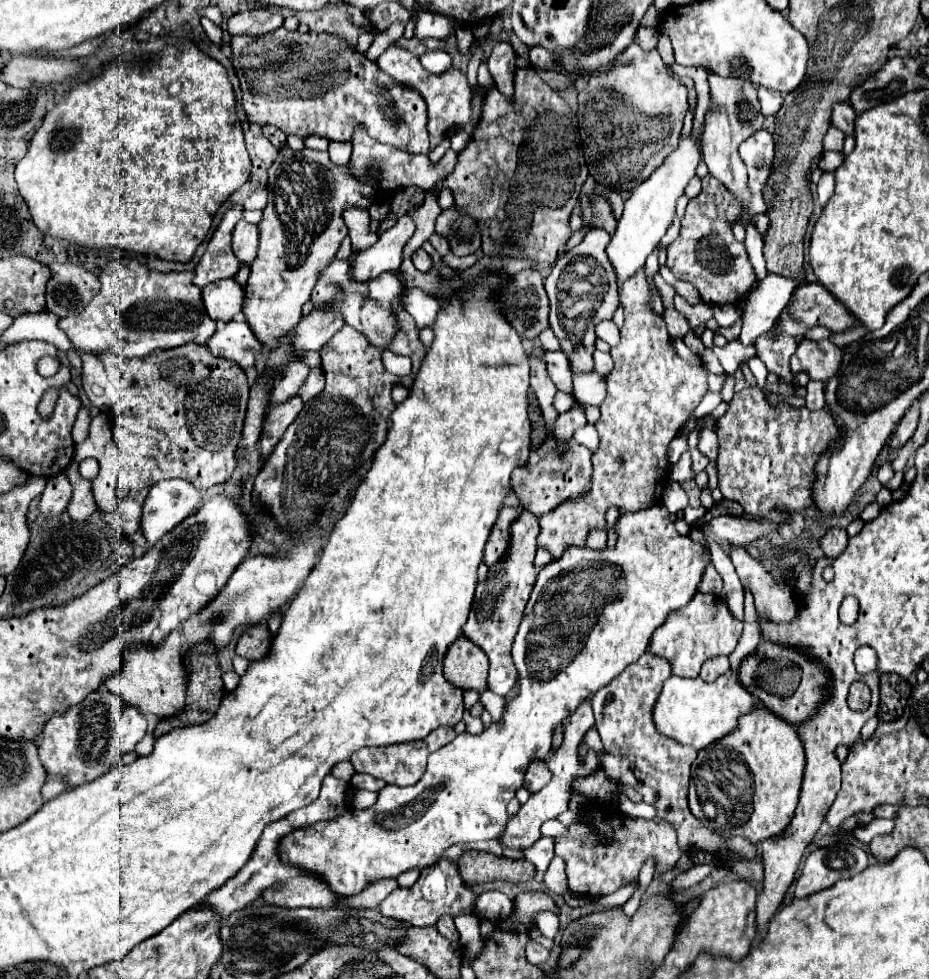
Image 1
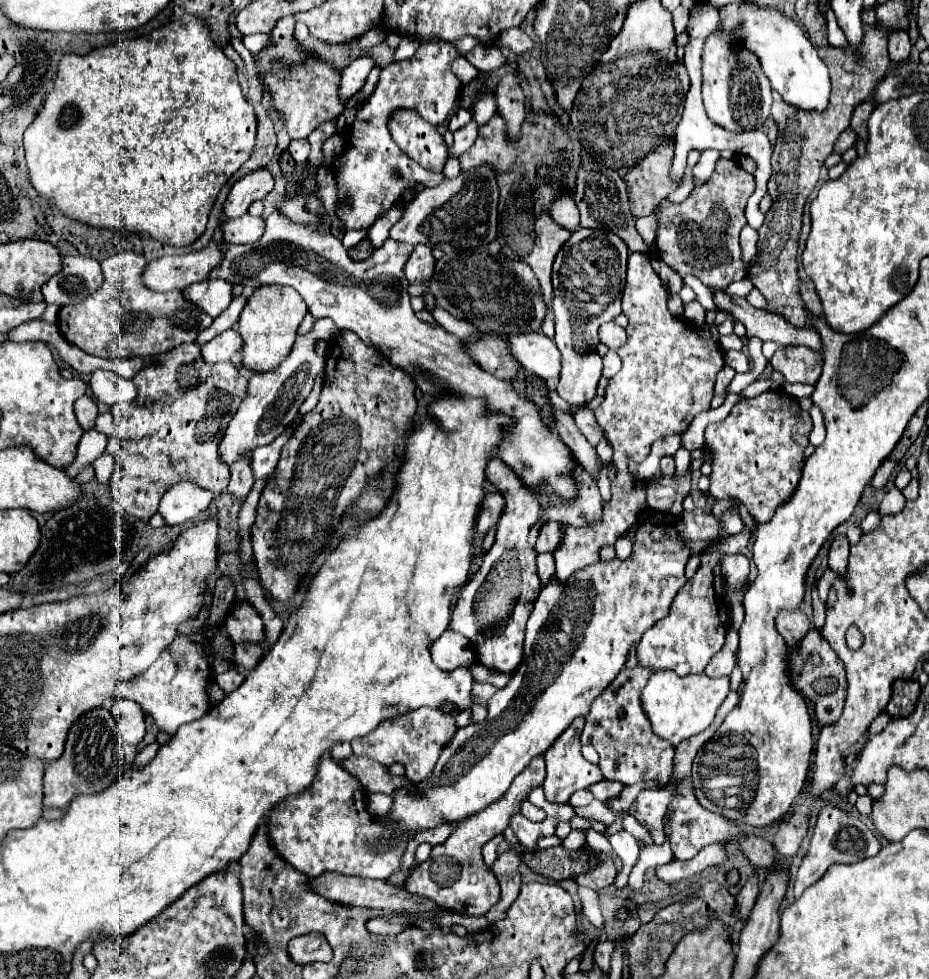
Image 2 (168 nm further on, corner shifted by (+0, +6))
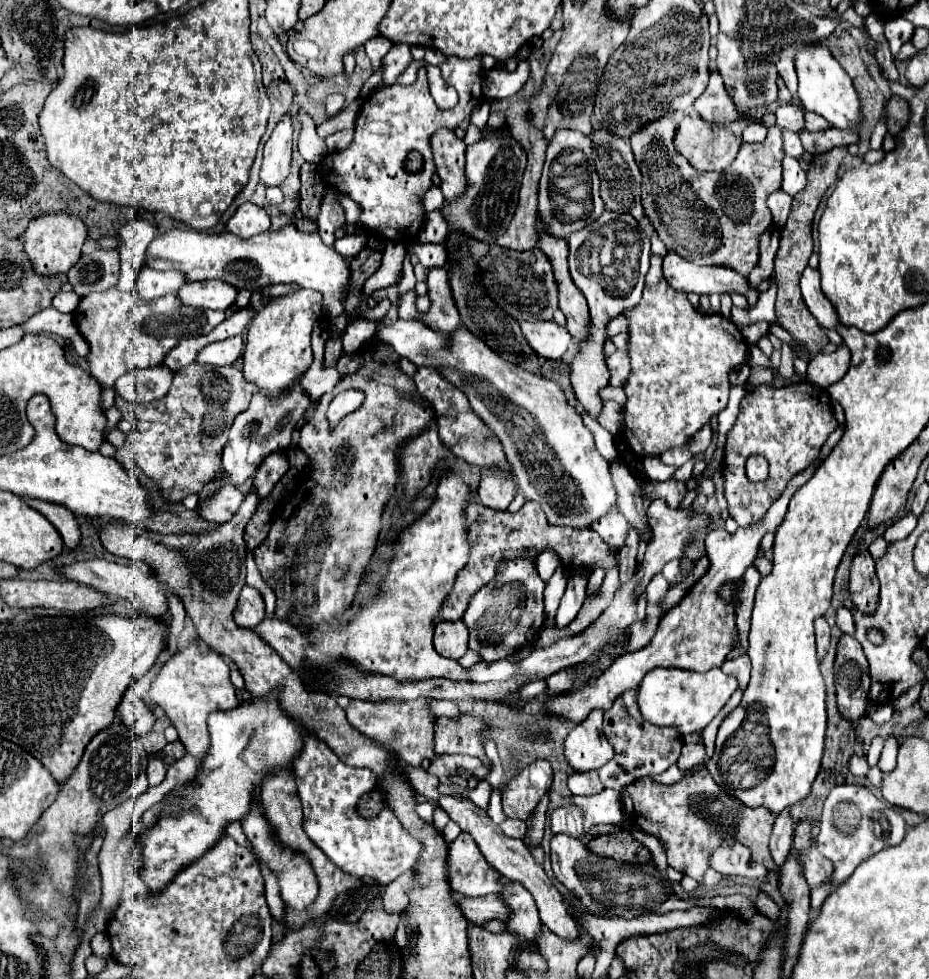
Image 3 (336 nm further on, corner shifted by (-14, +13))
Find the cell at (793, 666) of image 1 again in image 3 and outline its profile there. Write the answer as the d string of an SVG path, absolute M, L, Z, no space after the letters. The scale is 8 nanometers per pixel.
M842 635L834 671L838 709L844 719L858 721L860 717L864 717L866 705L870 701L870 673L862 645L858 645L852 635Z

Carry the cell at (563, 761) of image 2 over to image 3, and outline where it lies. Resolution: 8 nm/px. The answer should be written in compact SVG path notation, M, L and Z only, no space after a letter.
M592 711L566 737L566 759L578 773L600 769L614 757L614 749L602 731L602 711Z

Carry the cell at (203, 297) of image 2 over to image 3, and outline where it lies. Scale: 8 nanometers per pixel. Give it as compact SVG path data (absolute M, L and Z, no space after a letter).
M218 279L190 283L178 291L178 299L182 305L200 309L220 309L220 311L226 311L236 301L236 295L238 291L234 291L234 287Z

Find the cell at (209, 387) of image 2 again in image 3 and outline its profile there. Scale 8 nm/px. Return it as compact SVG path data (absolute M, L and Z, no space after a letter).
M192 363L186 371L174 375L166 397L146 405L134 405L138 427L128 435L132 453L144 473L160 483L170 503L202 491L218 475L218 459L228 441L232 421L250 405L254 393L254 383L246 383L242 371L234 367L202 367Z

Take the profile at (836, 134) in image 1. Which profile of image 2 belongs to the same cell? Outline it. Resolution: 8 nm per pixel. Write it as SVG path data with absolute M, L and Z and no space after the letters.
M846 128L846 130L838 136L838 140L836 140L836 152L838 152L838 154L846 152L848 148L854 146L854 142L856 142L856 134L854 134L854 130L852 130L852 128Z

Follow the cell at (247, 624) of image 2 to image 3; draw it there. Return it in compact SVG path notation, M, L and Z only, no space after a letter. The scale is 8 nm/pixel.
M244 585L238 597L238 605L234 609L234 621L240 627L254 629L260 621L264 619L264 599L262 595L254 589Z

